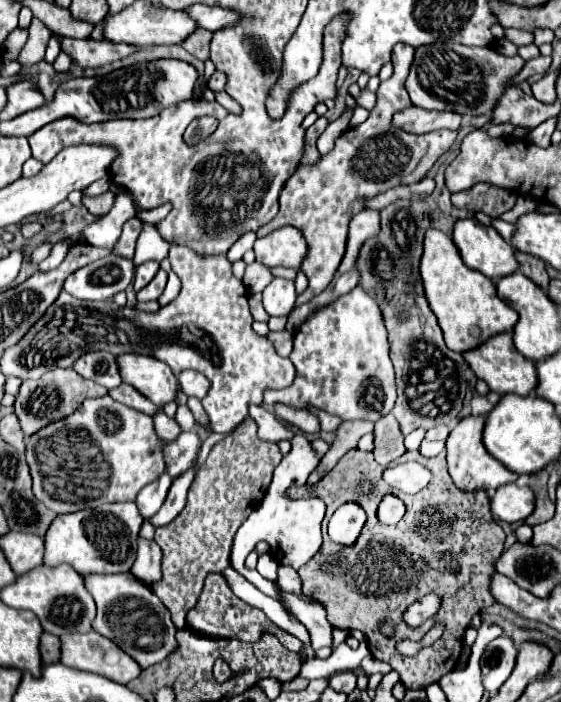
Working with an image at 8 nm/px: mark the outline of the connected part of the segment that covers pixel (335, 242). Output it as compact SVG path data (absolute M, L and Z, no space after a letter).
M400 43L394 47L394 75L388 81L380 83L376 91L378 101L376 107L370 111L370 117L362 125L346 129L336 139L334 149L328 155L322 155L318 163L296 169L296 173L286 181L280 193L278 215L256 232L256 236L261 238L274 231L276 225L292 225L304 235L308 251L300 265L300 271L308 277L308 289L298 295L298 305L308 303L312 297L320 295L332 281L344 255L348 221L352 219L352 215L362 211L362 201L396 185L420 181L456 139L456 133L444 129L426 135L410 135L392 125L392 115L412 105L408 92L404 89L412 59L414 49L410 45Z

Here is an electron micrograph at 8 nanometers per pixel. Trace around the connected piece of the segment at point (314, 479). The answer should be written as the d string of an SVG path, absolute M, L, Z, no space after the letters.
M350 421L350 423L342 423L336 441L332 443L330 451L324 455L324 461L320 461L318 469L308 477L308 485L318 483L350 449L356 449L358 441L362 435L370 433L374 429L372 421Z

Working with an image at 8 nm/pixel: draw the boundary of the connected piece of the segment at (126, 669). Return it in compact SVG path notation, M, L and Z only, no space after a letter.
M88 631L88 633L72 633L72 635L64 635L60 637L62 647L60 647L60 663L72 667L72 669L80 669L80 671L90 671L90 673L98 673L104 675L116 683L128 683L132 679L136 679L140 675L140 665L136 665L136 661L132 661L132 657L128 657L124 651L120 651L112 641L108 641L106 637L102 637L96 631Z

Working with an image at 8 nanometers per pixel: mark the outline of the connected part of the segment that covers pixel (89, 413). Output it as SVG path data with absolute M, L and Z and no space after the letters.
M112 397L88 399L72 417L56 421L44 427L40 433L32 435L26 445L26 461L32 473L32 491L54 513L72 513L80 509L96 509L102 503L134 501L138 491L148 483L156 481L166 473L166 461L162 453L162 439L154 431L152 417L114 401Z

